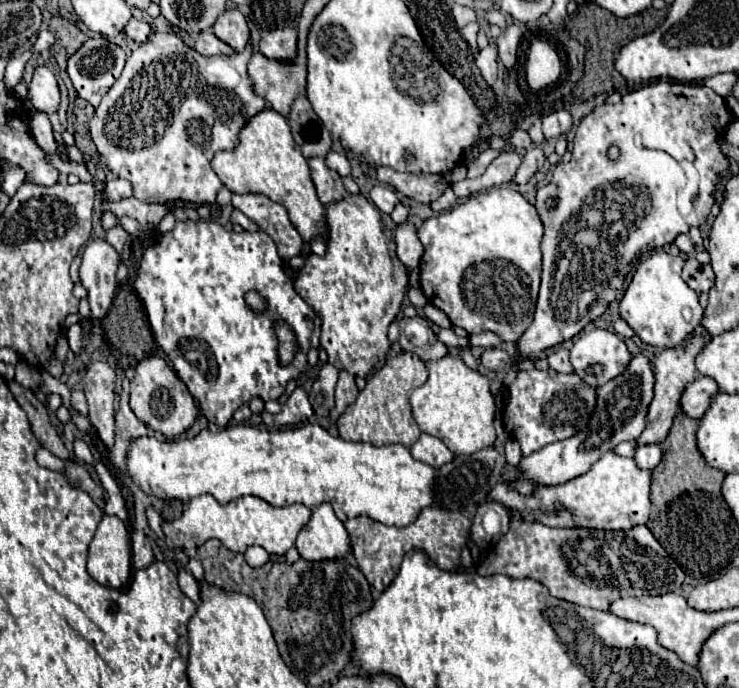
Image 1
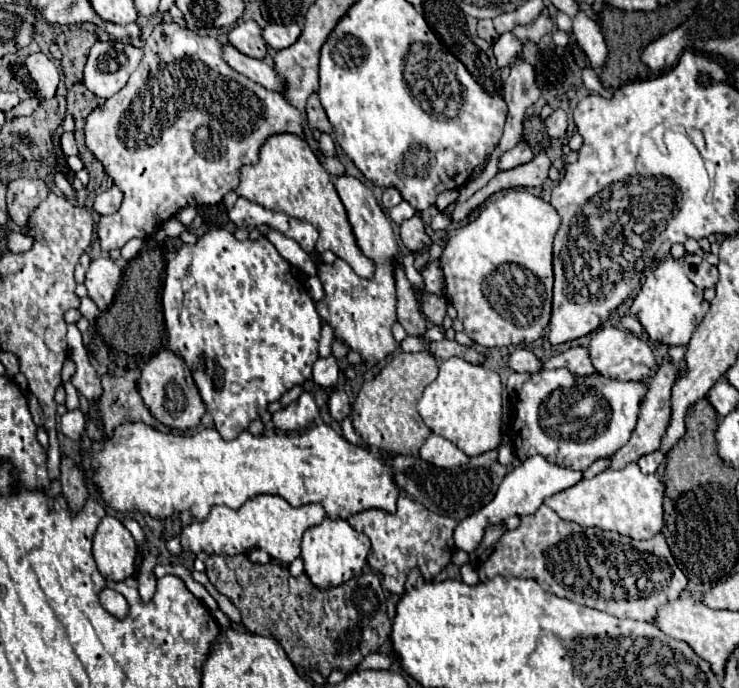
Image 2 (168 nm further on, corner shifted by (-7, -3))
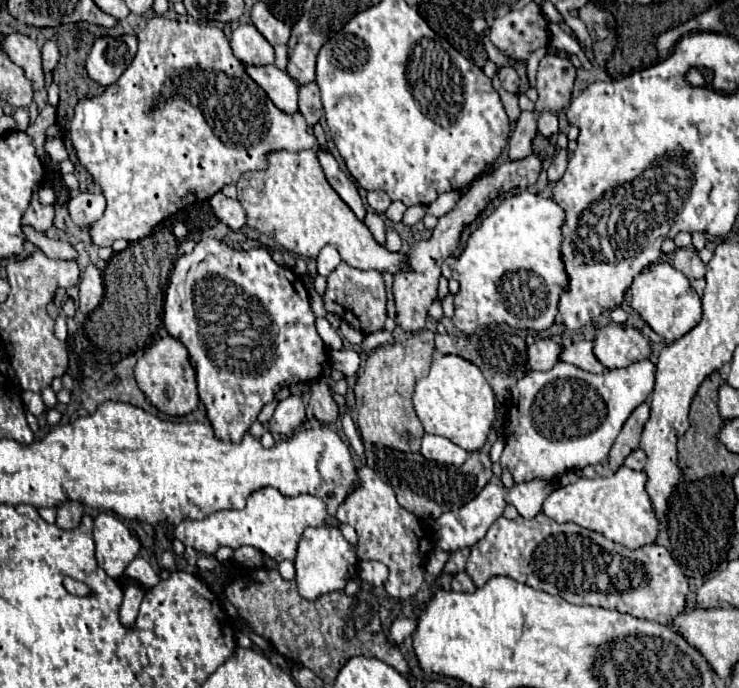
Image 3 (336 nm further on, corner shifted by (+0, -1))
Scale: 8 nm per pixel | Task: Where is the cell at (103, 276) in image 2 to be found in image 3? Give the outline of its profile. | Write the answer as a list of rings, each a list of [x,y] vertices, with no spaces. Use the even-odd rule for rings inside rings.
[[[89,265],[79,281],[79,311],[83,315],[89,315],[101,303],[101,299],[103,299],[101,271],[95,265]]]

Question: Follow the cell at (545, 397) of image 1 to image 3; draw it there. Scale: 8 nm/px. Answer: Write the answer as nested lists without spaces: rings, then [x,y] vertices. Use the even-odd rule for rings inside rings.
[[[651,359],[635,361],[623,369],[613,369],[605,375],[583,371],[571,363],[559,361],[549,371],[529,371],[525,379],[517,383],[517,401],[509,413],[507,439],[501,455],[501,467],[507,469],[517,483],[531,479],[559,479],[571,469],[583,469],[587,465],[603,463],[615,443],[625,419],[635,407],[645,403],[655,387],[655,363]]]

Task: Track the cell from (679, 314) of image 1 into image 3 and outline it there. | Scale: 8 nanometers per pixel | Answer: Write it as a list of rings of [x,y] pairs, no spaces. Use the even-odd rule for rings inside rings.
[[[655,263],[637,275],[631,285],[631,307],[667,343],[689,333],[701,321],[701,297],[695,293],[689,279],[669,263]]]

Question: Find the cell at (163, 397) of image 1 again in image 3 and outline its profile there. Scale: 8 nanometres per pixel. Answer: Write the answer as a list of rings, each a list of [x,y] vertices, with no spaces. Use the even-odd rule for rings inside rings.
[[[167,335],[153,343],[143,357],[135,365],[135,379],[145,393],[145,397],[163,413],[167,415],[187,415],[191,413],[197,403],[197,381],[195,381],[195,369],[191,365],[189,353],[183,343],[179,343],[175,337]]]

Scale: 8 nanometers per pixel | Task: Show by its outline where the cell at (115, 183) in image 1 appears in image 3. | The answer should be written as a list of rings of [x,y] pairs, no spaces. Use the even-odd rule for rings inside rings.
[[[83,191],[77,197],[69,199],[67,209],[71,219],[73,219],[73,223],[79,229],[91,229],[93,223],[97,223],[103,217],[105,197]]]

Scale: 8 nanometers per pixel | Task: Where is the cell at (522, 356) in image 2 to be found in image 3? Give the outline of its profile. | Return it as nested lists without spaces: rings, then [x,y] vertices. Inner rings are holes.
[[[541,339],[541,341],[533,343],[527,349],[529,369],[533,369],[533,371],[549,371],[559,361],[561,351],[563,351],[563,347],[559,343],[555,343],[553,339]]]

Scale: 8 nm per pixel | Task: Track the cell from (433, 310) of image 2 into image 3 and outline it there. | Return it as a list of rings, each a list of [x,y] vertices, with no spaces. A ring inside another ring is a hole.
[[[417,331],[405,341],[383,345],[369,353],[363,375],[357,379],[355,385],[357,419],[365,443],[383,445],[403,453],[419,451],[425,431],[419,417],[415,415],[411,397],[417,381],[429,373],[429,363],[435,349],[433,337],[433,331]]]

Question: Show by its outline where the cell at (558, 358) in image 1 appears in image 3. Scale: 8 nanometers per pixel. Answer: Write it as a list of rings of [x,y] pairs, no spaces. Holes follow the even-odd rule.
[[[579,341],[579,343],[565,347],[563,353],[561,353],[561,361],[573,363],[573,365],[589,371],[589,373],[607,373],[609,371],[593,355],[593,341]]]

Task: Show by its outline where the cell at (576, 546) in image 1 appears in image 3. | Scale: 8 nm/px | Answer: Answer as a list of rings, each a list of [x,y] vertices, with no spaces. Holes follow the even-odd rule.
[[[545,513],[533,519],[505,519],[501,515],[489,527],[487,535],[471,547],[467,575],[475,587],[483,587],[489,577],[507,575],[575,605],[617,609],[639,619],[653,619],[661,625],[671,625],[683,613],[685,595],[689,593],[687,577],[665,547],[651,543],[629,551],[575,523],[555,523]]]

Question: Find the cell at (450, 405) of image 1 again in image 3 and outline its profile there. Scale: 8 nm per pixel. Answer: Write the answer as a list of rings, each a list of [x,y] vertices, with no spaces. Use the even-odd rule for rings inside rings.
[[[441,355],[433,359],[429,375],[415,385],[413,405],[425,433],[447,437],[469,453],[485,445],[495,421],[495,395],[491,385],[477,365],[459,355]]]

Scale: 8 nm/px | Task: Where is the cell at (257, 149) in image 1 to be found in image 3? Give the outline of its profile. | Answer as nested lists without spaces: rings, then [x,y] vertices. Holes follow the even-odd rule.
[[[313,149],[297,153],[275,151],[267,159],[269,167],[265,171],[245,173],[237,181],[237,199],[247,213],[249,229],[275,239],[283,249],[303,257],[317,257],[325,245],[333,245],[341,259],[355,269],[389,271],[391,275],[409,269],[407,255],[381,247],[367,225],[355,217],[349,205],[327,183]]]

